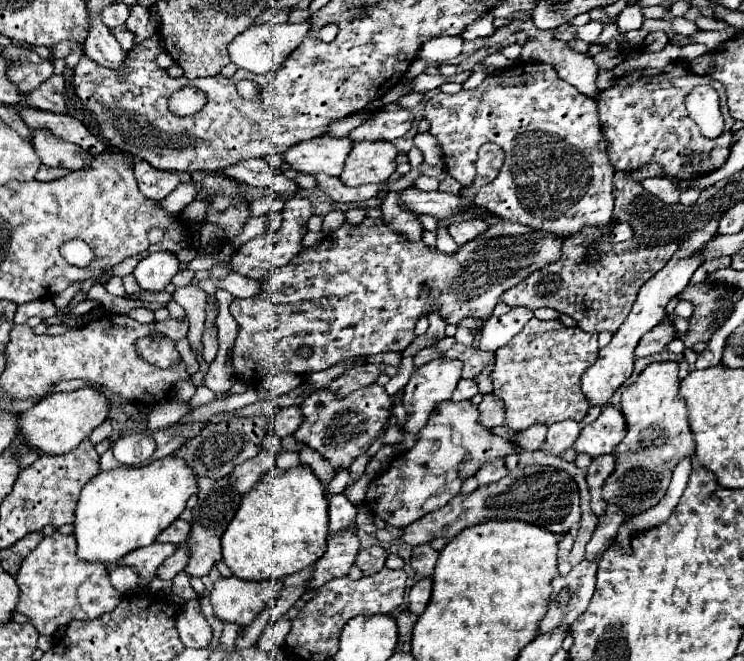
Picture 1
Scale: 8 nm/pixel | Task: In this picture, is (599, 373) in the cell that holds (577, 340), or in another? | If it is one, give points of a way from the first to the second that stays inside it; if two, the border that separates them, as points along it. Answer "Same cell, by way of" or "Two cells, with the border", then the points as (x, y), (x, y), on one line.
Two cells, with the border (592, 406), (590, 399), (583, 393), (581, 379), (583, 373), (597, 361), (600, 349)

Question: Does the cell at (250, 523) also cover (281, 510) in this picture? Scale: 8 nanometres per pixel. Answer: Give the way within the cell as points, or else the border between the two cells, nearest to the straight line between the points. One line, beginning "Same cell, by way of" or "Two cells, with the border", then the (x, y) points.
Same cell, by way of (265, 513)

